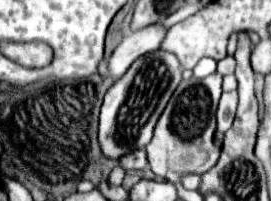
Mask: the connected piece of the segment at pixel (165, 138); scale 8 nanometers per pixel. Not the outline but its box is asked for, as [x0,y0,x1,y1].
[148,72,222,184]

